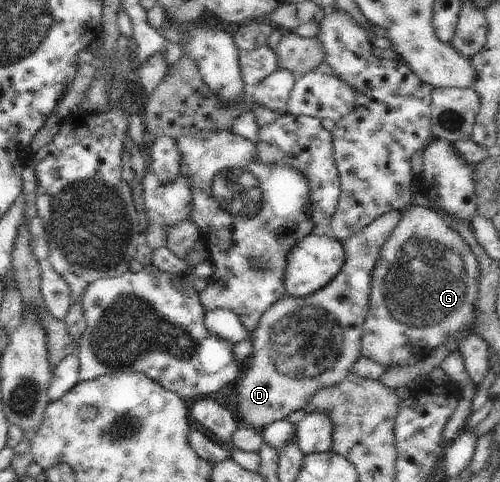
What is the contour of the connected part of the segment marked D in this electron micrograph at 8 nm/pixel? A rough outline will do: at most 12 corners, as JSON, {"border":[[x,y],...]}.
{"border":[[402,213],[345,240],[345,264],[250,334],[239,423],[263,431],[349,376],[373,270]]}

